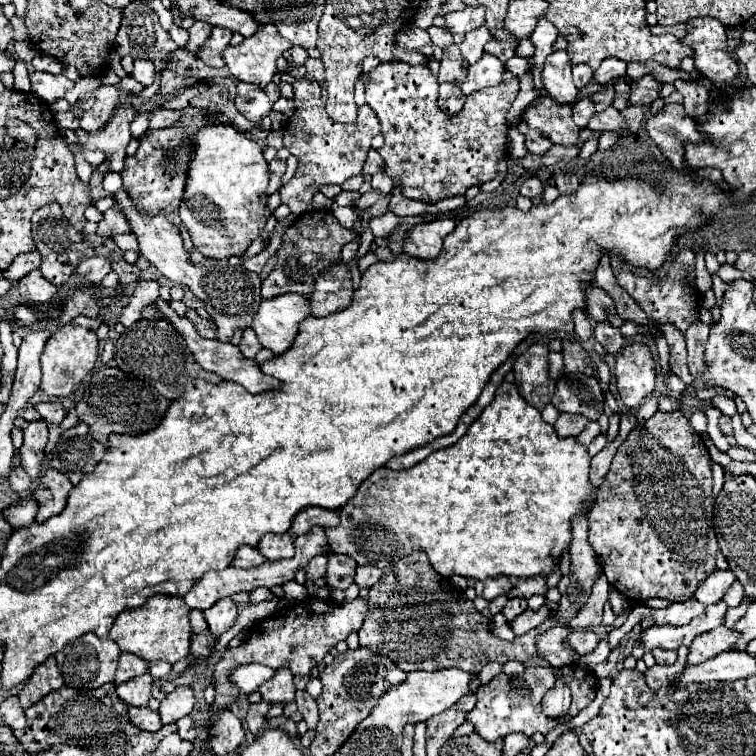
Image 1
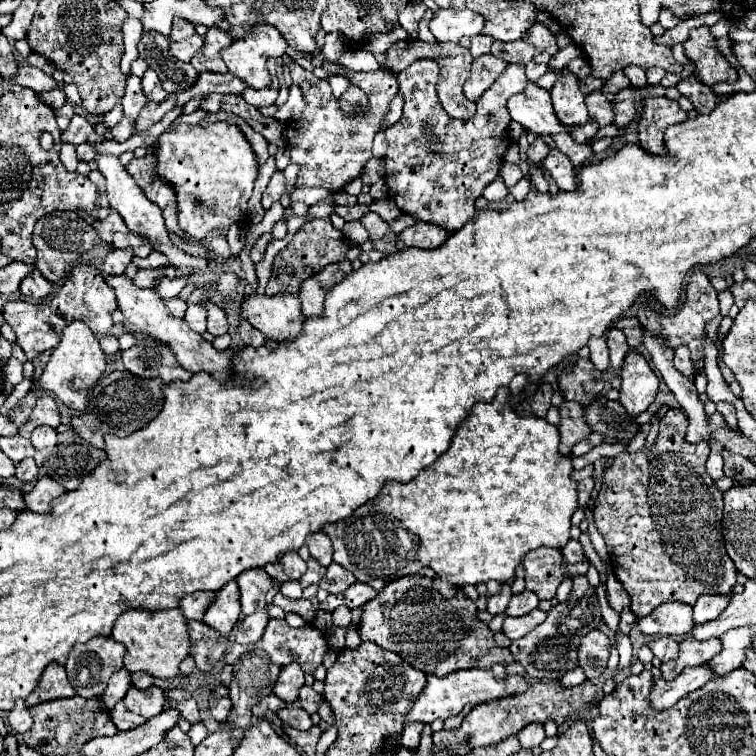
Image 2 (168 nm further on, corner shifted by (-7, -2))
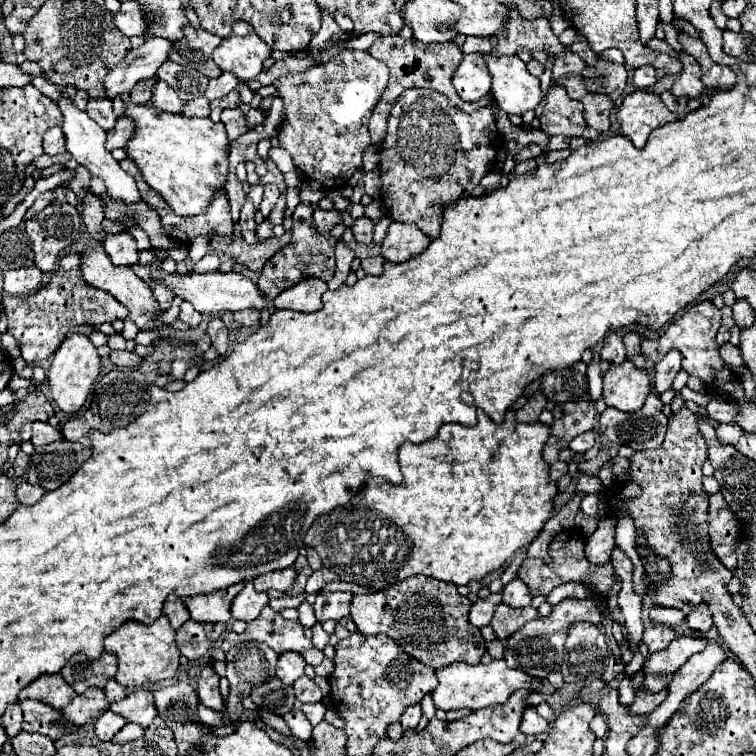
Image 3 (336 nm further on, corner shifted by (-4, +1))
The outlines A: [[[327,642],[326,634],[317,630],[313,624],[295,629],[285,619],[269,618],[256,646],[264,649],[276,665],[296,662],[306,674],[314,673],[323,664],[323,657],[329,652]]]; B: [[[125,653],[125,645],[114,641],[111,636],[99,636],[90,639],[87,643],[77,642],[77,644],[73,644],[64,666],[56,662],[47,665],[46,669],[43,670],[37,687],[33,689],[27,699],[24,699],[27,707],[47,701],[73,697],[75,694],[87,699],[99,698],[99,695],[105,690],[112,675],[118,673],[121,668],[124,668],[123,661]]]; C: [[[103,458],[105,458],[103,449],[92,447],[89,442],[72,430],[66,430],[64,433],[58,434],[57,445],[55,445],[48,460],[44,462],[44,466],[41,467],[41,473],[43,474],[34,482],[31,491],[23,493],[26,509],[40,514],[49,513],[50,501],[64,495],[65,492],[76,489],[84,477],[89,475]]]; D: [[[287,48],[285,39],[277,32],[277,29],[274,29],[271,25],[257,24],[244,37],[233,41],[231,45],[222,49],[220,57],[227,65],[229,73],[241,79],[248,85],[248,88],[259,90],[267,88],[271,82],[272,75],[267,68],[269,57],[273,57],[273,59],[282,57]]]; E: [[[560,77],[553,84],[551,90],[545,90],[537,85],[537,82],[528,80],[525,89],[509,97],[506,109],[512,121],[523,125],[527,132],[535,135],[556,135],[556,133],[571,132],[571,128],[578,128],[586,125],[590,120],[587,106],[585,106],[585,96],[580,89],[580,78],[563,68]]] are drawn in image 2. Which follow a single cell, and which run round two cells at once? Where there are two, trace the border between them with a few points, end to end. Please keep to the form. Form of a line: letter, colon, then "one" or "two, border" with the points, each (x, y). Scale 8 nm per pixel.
A: one
B: two, border (64, 666), (68, 683), (76, 693)
C: two, border (43, 474), (54, 478), (66, 491)
D: one
E: two, border (550, 90), (554, 115), (561, 123), (570, 128)

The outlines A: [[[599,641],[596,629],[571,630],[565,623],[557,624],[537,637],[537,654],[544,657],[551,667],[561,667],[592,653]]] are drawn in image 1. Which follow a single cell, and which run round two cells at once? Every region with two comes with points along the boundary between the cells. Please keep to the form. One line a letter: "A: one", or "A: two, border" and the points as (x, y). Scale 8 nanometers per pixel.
A: two, border (571, 630), (567, 634), (566, 640), (581, 655)

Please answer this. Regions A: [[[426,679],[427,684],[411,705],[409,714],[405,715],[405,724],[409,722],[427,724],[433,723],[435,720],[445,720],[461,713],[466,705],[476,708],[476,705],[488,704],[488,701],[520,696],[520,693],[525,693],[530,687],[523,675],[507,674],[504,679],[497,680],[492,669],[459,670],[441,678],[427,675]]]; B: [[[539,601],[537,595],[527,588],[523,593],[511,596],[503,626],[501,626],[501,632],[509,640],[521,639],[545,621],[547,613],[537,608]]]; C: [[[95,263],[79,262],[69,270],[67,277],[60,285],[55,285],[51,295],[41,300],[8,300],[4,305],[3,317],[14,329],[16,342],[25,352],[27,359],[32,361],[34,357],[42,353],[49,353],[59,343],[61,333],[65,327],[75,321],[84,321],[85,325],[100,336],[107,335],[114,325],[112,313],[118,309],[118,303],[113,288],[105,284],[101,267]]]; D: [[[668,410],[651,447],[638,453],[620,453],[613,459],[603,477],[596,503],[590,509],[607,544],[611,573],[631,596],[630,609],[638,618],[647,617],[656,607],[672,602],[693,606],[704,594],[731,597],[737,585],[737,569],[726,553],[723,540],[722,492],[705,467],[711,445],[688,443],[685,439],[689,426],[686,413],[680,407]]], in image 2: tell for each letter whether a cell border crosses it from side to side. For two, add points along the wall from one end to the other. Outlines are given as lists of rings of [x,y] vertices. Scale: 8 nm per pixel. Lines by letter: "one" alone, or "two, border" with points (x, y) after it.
A: one
B: two, border (536, 608), (521, 616), (506, 616)
C: one
D: one

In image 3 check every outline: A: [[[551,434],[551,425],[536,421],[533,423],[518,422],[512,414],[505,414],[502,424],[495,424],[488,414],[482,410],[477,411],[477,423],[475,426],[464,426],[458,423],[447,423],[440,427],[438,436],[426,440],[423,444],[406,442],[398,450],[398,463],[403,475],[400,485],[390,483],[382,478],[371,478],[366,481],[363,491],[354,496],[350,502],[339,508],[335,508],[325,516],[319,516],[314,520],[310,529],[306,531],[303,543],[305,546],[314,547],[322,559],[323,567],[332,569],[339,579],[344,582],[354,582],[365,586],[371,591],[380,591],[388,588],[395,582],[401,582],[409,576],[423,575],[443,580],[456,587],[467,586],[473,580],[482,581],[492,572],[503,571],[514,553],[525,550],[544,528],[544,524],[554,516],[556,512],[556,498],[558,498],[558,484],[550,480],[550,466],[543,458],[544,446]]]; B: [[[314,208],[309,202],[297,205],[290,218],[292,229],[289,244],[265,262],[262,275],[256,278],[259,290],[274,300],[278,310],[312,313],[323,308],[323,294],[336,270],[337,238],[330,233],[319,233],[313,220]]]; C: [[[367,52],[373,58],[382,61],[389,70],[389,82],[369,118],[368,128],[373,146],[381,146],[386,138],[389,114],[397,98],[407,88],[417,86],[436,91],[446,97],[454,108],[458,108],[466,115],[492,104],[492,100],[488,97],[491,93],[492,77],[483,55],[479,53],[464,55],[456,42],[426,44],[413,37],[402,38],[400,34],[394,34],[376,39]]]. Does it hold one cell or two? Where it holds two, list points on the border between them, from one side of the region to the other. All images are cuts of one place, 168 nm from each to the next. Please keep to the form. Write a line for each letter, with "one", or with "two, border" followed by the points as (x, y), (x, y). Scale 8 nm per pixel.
A: one
B: two, border (326, 283), (315, 276), (308, 276), (272, 298)
C: two, border (465, 55), (453, 71), (453, 88), (466, 101), (475, 101), (487, 96)

